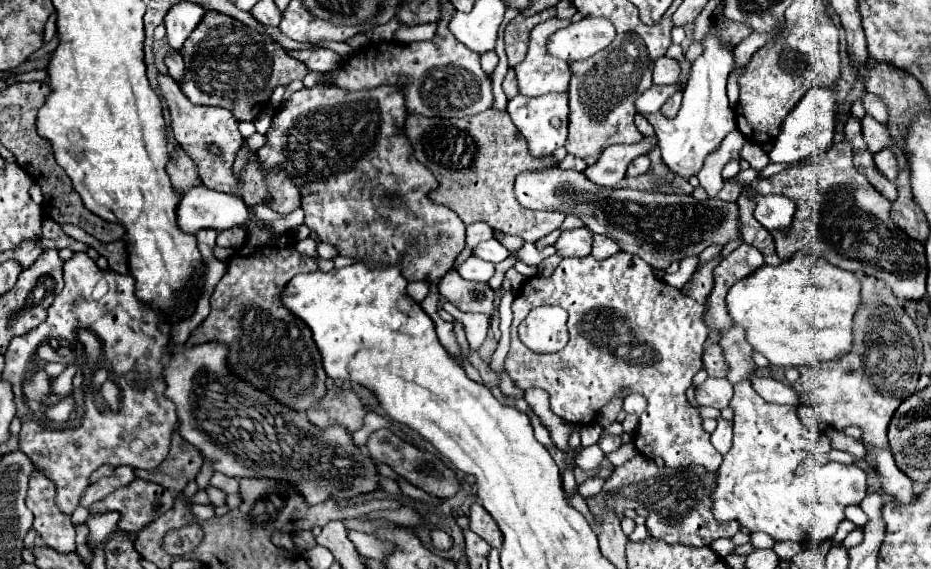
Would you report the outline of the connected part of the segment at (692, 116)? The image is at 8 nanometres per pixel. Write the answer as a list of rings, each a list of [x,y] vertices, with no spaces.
[[[707,33],[701,45],[703,45],[703,53],[697,57],[697,61],[691,67],[691,79],[683,91],[683,105],[677,117],[661,119],[657,117],[657,113],[647,115],[659,139],[663,161],[671,167],[671,171],[675,171],[685,179],[689,179],[701,169],[705,155],[709,155],[709,151],[713,151],[729,131],[737,129],[735,111],[729,105],[729,97],[725,89],[727,77],[735,65],[735,45],[725,43],[717,33]]]

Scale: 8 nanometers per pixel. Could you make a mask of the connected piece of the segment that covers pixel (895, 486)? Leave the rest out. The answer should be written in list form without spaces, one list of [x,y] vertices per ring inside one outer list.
[[[877,451],[877,473],[881,481],[881,491],[893,495],[897,501],[913,501],[913,483],[903,475],[899,467],[895,467],[895,459],[889,451]]]

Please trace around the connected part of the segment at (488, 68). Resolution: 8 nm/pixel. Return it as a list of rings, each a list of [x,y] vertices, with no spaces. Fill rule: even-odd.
[[[485,51],[485,53],[481,55],[481,67],[483,67],[483,71],[485,71],[487,75],[491,75],[493,69],[495,69],[495,65],[497,65],[497,55],[495,55],[495,51]]]

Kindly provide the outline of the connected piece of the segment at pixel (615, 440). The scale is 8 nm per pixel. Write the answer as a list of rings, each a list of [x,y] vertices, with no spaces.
[[[603,433],[601,439],[599,439],[599,447],[601,447],[603,453],[607,455],[607,453],[611,453],[611,451],[615,451],[615,449],[621,447],[621,437],[617,437],[617,435],[609,435],[609,433]]]

